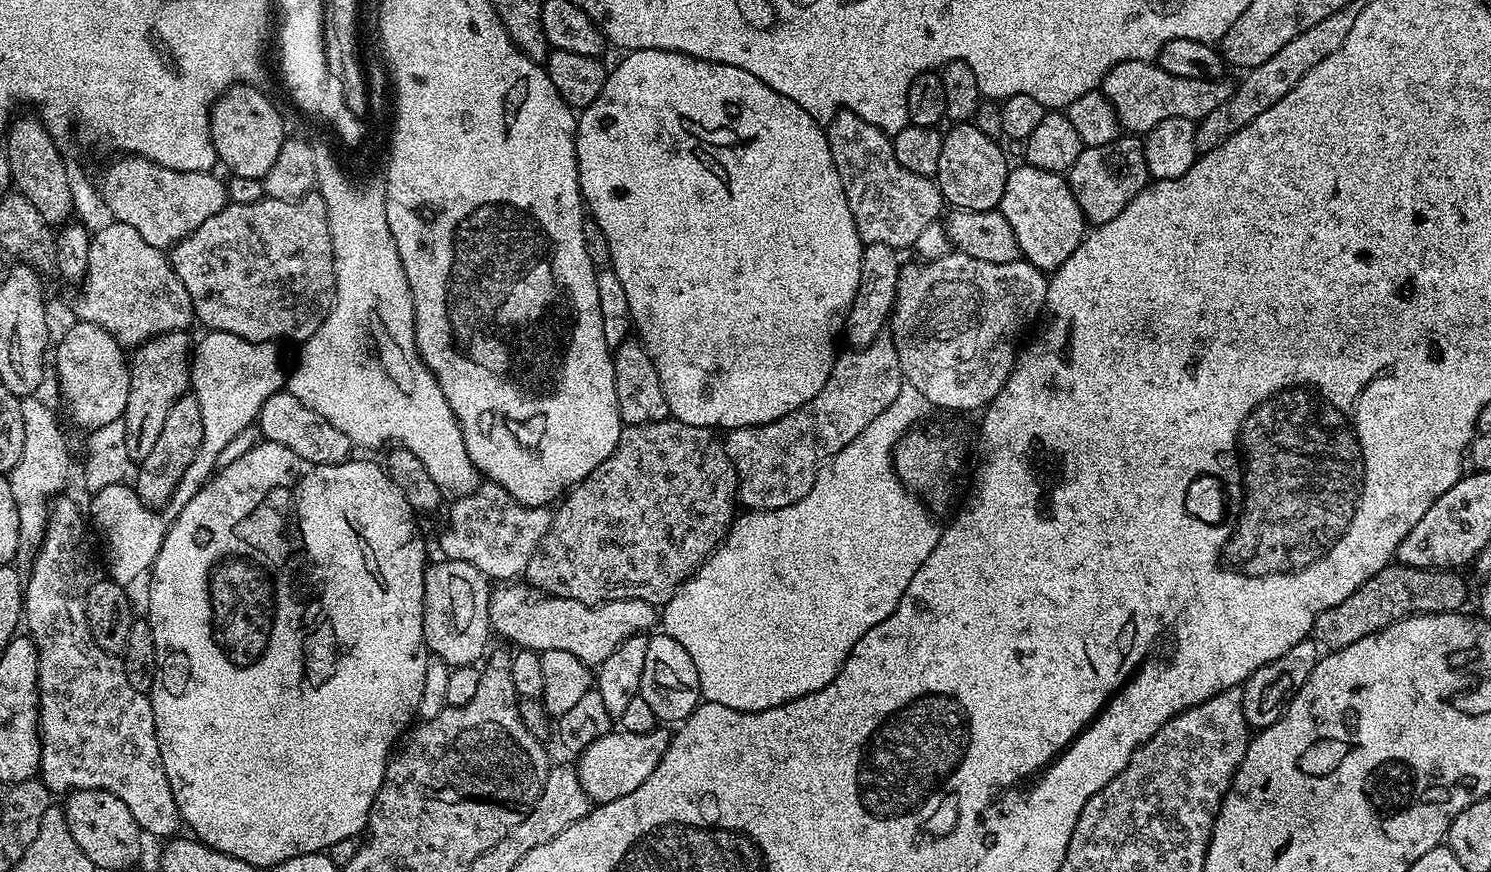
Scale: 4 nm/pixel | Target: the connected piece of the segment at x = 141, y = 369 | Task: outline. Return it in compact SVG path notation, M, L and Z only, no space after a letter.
M187 331L167 332L139 345L130 356L130 390L123 418L126 424L126 450L132 462L141 462L161 437L170 408L189 391L190 344Z

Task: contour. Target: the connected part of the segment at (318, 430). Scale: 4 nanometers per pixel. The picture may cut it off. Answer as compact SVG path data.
M287 390L278 391L266 399L258 417L259 426L264 435L261 437L267 443L286 446L286 450L294 450L294 454L298 454L298 458L306 462L342 464L353 455L352 440L346 438L346 434L342 434L338 426L330 426L330 422L322 418L322 414L310 410L310 406L302 406L302 402L298 402L298 398L294 398L294 394Z

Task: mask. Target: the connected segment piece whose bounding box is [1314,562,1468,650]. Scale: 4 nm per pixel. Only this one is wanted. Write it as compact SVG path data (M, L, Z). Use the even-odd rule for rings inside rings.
M1393 562L1378 570L1346 602L1318 614L1314 625L1314 636L1325 649L1345 648L1370 634L1389 628L1406 616L1422 612L1460 612L1468 600L1468 584L1456 570L1439 568L1415 568Z

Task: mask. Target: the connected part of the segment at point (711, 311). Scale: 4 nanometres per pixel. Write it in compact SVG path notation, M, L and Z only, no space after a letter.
M638 48L627 53L628 56L615 69L609 71L606 82L602 86L602 94L590 106L586 106L579 113L576 122L576 157L578 158L578 170L580 171L580 192L584 196L584 202L591 219L596 221L602 232L606 234L606 242L610 246L611 271L618 274L618 280L626 289L626 299L632 307L632 319L638 339L648 351L648 357L654 362L654 370L658 370L658 382L662 382L662 394L668 403L669 413L675 419L686 422L690 426L702 426L713 430L731 430L745 428L755 424L769 424L794 410L798 410L803 404L808 404L826 386L826 378L830 378L830 370L834 366L838 355L836 348L836 335L839 337L844 330L844 321L848 319L848 311L858 294L860 275L862 274L862 254L865 243L860 239L858 226L854 222L854 214L850 212L848 199L842 186L842 178L838 178L838 170L834 166L834 158L830 154L830 142L828 133L822 127L821 121L814 119L798 102L790 102L778 90L766 86L762 78L754 78L750 70L742 70L738 66L719 64L709 60L699 60L693 56L687 56L685 52L671 52L670 50L654 50L653 48Z

